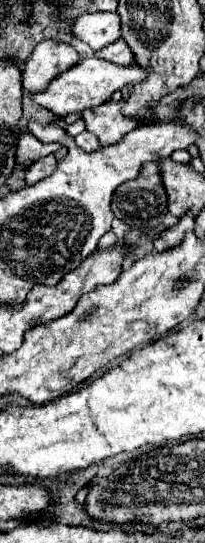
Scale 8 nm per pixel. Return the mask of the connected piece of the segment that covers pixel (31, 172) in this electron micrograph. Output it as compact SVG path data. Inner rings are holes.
M49 154L47 158L41 158L39 162L33 162L33 164L25 170L25 180L27 180L27 184L41 182L43 178L51 176L55 168L57 168L57 158L55 158L55 154Z

